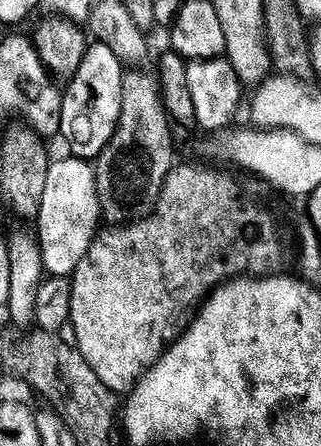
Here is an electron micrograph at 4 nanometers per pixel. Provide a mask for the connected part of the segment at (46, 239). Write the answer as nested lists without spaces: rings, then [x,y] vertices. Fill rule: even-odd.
[[[69,157],[52,162],[37,218],[43,264],[50,276],[64,279],[74,276],[81,262],[87,257],[87,251],[98,236],[97,229],[101,221],[101,203],[97,187],[99,180],[96,170],[88,160]],[[78,234],[84,234],[83,241],[79,241]]]

